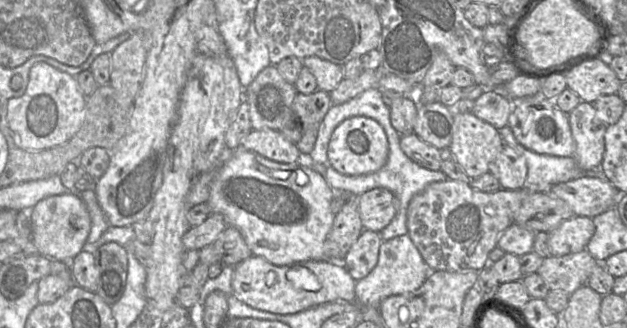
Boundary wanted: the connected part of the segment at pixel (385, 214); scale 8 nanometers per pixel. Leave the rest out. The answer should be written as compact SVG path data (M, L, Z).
M374 188L356 197L365 230L381 232L399 209L399 200L386 188Z

